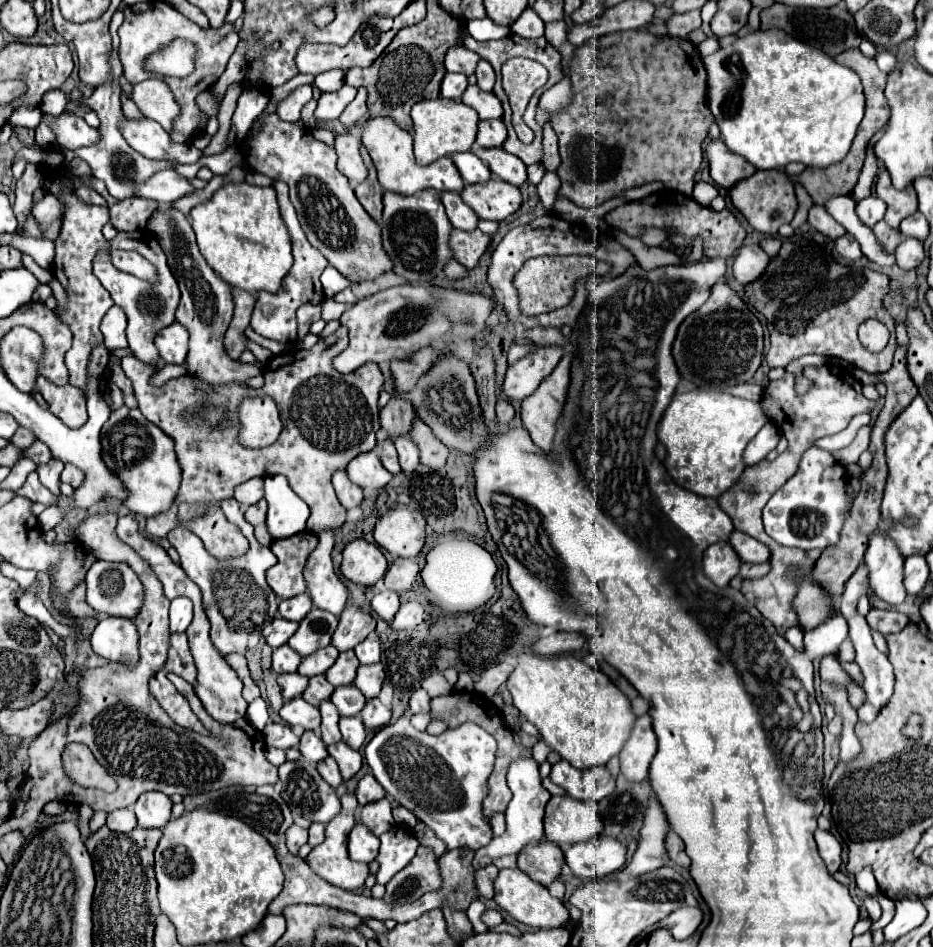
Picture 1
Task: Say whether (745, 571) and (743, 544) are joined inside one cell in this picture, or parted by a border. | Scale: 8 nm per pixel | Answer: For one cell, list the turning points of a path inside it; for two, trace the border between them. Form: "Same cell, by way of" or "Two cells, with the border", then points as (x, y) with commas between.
Two cells, with the border (741, 563), (769, 563)

